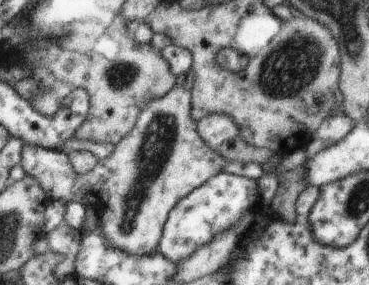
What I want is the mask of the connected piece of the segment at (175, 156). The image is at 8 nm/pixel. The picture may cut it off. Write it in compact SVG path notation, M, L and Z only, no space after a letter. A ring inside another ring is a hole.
M192 69L177 77L173 88L161 98L152 98L138 116L130 133L115 144L114 151L84 175L78 175L64 152L24 145L21 166L44 190L48 200L82 202L100 209L101 230L112 248L145 256L157 251L164 224L170 210L186 194L212 176L224 172L227 161L211 150L192 119L191 87L195 75Z

